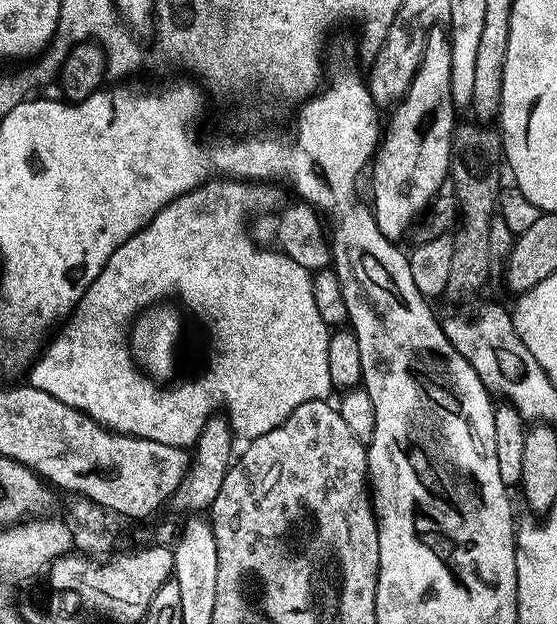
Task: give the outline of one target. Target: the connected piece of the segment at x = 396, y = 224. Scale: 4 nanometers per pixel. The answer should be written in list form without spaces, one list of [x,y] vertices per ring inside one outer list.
[[[433,28],[427,33],[427,43],[425,44],[425,53],[423,53],[423,59],[421,64],[417,68],[417,72],[413,76],[413,82],[411,87],[408,88],[407,93],[394,103],[393,109],[390,111],[391,123],[386,123],[385,129],[381,134],[381,141],[376,149],[373,161],[369,166],[369,174],[371,170],[371,190],[375,193],[375,202],[373,201],[373,213],[377,224],[385,228],[385,233],[388,238],[392,240],[399,240],[399,237],[406,232],[411,226],[411,221],[418,216],[419,213],[426,211],[432,198],[437,193],[444,189],[445,183],[448,181],[451,172],[451,159],[453,157],[451,152],[451,139],[455,136],[455,127],[457,125],[457,119],[455,119],[455,113],[457,113],[457,107],[455,101],[451,99],[451,69],[453,68],[453,60],[451,59],[451,40],[448,31],[443,28]]]

